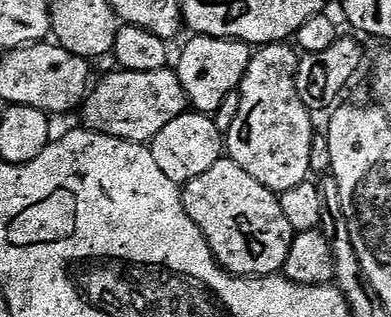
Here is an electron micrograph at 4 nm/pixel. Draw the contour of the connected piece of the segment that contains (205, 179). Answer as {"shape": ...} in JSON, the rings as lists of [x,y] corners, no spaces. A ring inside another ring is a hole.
{"shape":[[[223,158],[181,188],[185,213],[207,238],[213,257],[233,276],[276,276],[287,262],[294,230],[283,214],[278,193],[255,182],[243,166]]]}

